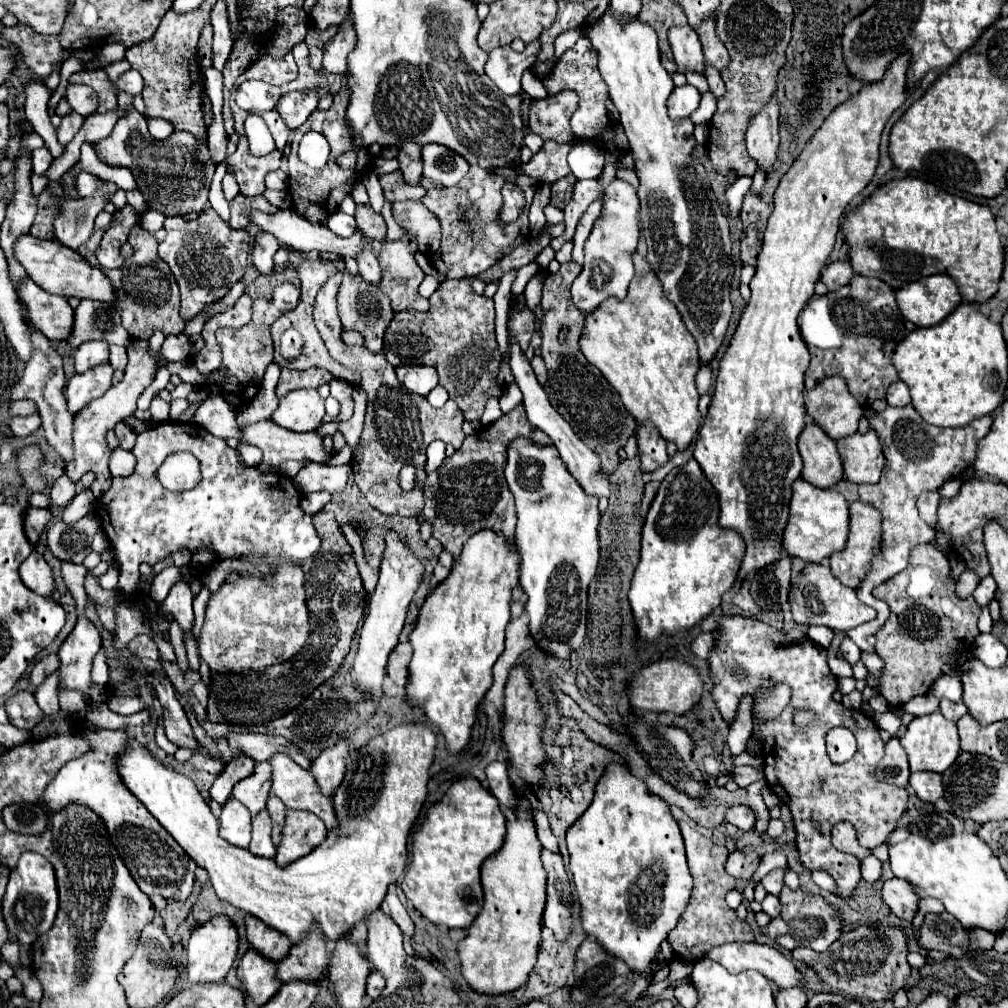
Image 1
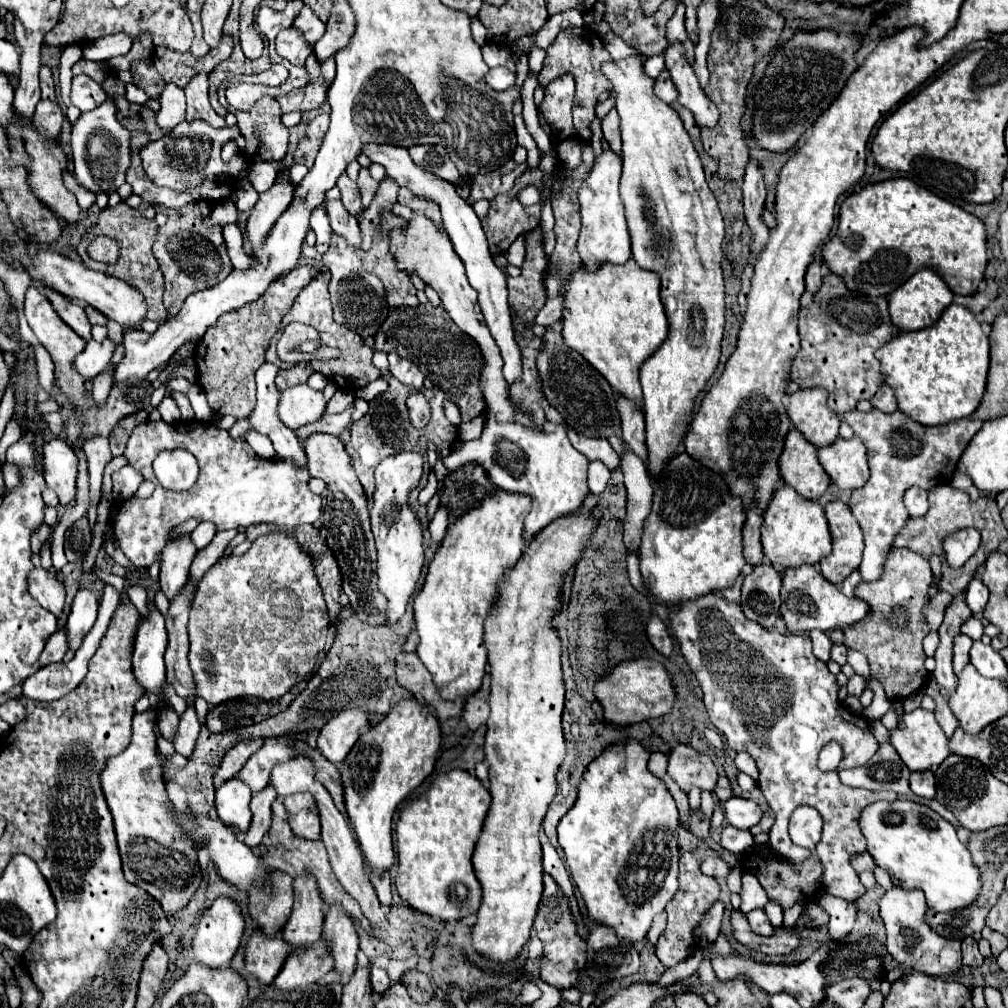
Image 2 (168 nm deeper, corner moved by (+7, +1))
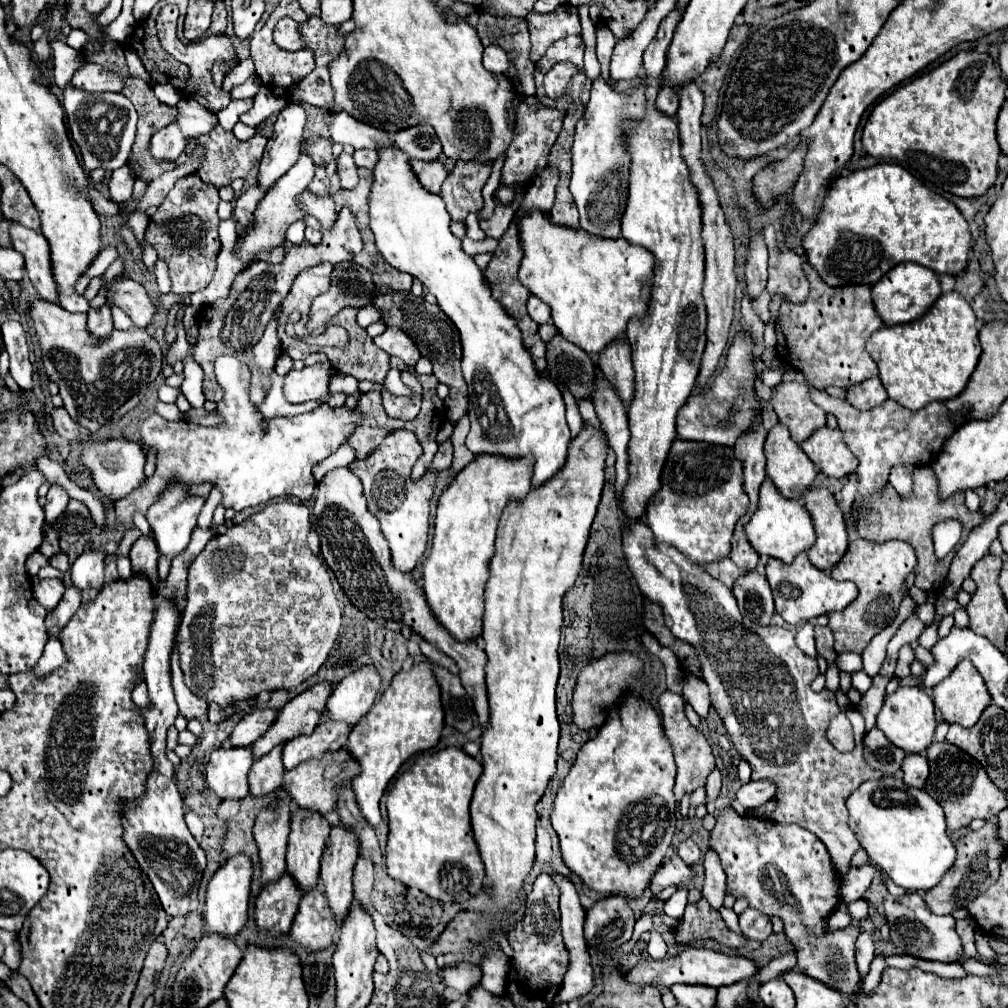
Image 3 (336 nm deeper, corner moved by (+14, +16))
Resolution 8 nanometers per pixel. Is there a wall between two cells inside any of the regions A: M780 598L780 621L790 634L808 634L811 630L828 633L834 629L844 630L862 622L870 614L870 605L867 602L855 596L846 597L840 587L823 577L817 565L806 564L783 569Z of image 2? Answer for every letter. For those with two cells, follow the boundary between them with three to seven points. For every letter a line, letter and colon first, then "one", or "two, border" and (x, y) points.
A: one

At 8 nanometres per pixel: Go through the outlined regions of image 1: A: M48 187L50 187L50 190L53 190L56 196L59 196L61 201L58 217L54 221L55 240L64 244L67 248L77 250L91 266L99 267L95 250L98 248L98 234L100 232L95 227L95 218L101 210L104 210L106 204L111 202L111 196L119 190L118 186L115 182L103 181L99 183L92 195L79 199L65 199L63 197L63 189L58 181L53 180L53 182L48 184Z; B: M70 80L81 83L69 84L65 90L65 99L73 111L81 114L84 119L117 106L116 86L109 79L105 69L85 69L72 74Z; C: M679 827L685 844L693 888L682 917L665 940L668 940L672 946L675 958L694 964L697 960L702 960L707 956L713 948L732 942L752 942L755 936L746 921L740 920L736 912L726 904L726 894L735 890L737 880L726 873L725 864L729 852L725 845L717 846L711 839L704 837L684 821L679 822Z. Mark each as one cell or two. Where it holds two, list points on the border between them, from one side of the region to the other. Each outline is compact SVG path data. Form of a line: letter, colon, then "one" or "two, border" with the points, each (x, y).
A: two, border (94, 226), (86, 238), (78, 250)
B: two, border (80, 83), (88, 85), (97, 94), (97, 111)
C: one

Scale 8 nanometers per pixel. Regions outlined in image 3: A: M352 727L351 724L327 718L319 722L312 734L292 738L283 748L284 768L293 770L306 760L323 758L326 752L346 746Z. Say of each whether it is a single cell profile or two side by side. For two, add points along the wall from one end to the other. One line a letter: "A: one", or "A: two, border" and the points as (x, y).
A: one

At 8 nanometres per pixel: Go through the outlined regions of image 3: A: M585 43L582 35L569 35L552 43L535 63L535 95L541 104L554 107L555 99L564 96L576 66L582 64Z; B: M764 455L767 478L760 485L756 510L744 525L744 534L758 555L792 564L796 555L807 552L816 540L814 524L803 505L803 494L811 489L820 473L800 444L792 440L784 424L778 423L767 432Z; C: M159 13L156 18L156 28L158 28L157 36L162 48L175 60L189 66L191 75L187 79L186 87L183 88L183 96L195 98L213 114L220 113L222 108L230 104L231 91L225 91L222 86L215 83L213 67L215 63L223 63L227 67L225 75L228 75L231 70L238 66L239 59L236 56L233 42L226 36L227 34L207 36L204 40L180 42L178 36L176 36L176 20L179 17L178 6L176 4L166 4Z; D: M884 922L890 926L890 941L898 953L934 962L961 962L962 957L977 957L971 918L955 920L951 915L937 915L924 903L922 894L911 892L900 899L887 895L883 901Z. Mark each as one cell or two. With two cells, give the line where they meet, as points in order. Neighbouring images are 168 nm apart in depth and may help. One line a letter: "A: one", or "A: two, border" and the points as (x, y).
A: two, border (575, 67), (570, 62), (557, 62), (543, 76), (542, 87), (545, 93), (554, 99)
B: two, border (767, 476), (773, 485), (788, 499), (802, 499)
C: one
D: two, border (955, 920), (954, 929), (965, 955)

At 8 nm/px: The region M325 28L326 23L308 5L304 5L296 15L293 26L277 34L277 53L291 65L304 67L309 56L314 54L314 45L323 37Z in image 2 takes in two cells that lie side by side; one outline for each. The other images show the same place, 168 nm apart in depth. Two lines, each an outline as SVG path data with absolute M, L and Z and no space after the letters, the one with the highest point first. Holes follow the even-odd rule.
M304 5L296 15L293 26L304 33L304 38L310 46L314 46L317 40L323 37L326 23L323 23L308 5Z
M292 26L277 34L276 50L280 57L296 67L304 67L306 60L314 54L314 46L310 46L304 38L304 33Z

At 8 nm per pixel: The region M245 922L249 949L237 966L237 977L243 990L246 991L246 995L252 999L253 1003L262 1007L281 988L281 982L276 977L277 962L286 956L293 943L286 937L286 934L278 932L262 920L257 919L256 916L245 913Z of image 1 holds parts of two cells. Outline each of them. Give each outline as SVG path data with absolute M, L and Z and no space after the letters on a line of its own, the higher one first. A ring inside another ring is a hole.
M245 913L245 922L249 948L257 950L271 961L279 962L293 946L286 934L278 932L256 916Z
M249 948L241 959L237 966L237 977L246 995L262 1007L281 988L281 982L276 977L277 962L253 948Z

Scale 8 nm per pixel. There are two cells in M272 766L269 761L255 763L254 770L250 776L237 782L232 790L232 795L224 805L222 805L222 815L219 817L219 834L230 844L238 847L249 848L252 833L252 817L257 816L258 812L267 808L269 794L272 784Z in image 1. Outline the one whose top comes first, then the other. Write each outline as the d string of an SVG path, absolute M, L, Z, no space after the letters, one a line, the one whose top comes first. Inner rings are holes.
M269 761L255 763L254 770L250 776L237 782L232 790L231 797L242 801L253 816L267 808L269 794L272 784L272 766Z
M230 797L222 805L222 815L219 817L219 834L230 844L249 848L252 833L252 815L250 809L242 801Z

